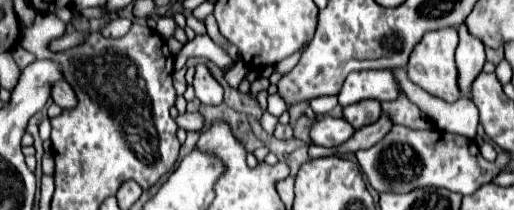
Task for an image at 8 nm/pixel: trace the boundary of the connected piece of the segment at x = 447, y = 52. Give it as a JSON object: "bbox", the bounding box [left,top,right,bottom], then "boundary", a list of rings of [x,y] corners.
{"bbox":[408,28,460,102],"boundary":[[[456,28],[434,30],[416,44],[410,62],[408,62],[408,76],[414,84],[424,88],[428,94],[442,98],[444,102],[456,102],[460,98],[460,86],[456,84],[456,64],[454,64],[454,50],[458,46],[458,32]]]}

